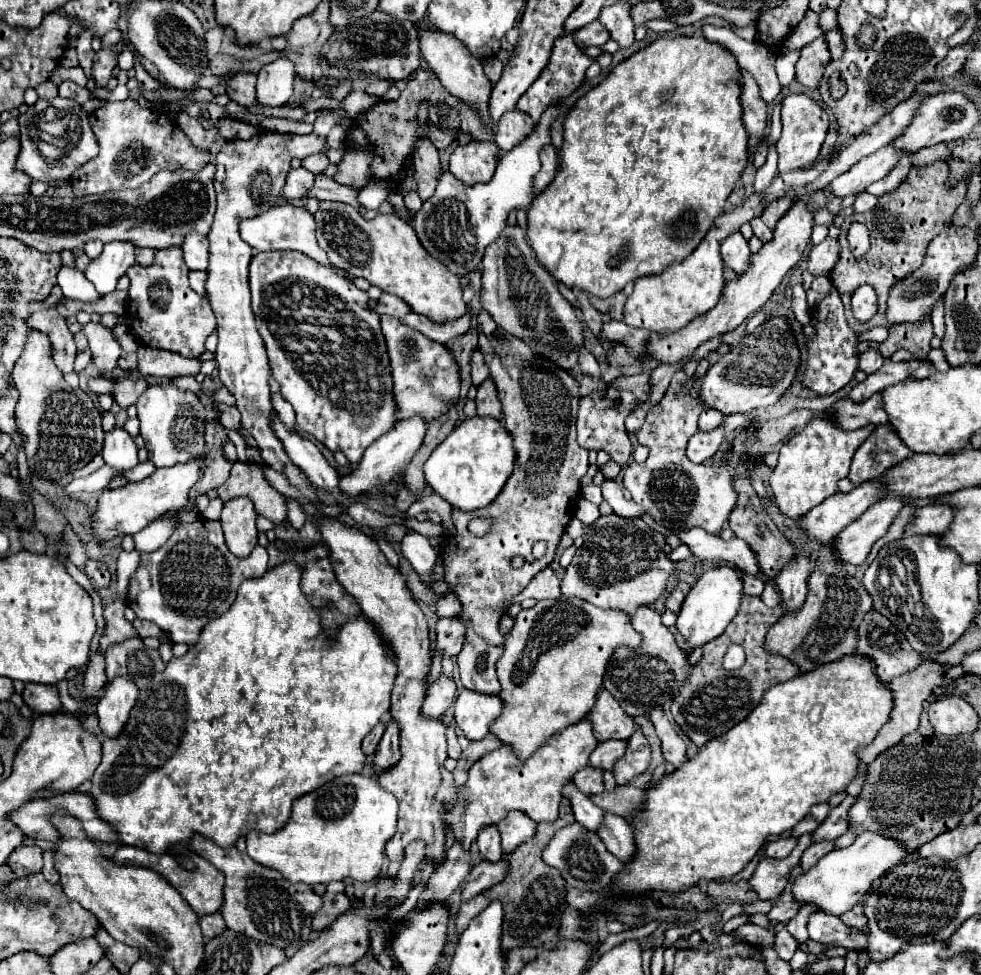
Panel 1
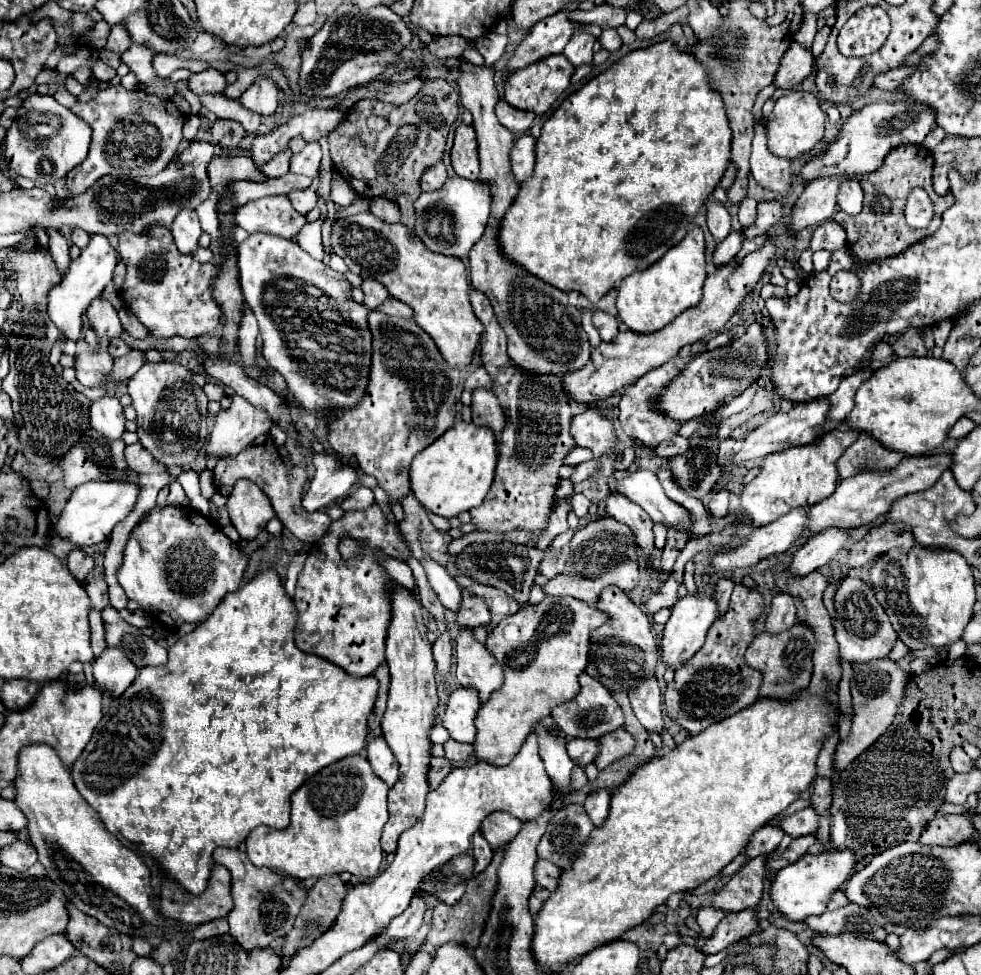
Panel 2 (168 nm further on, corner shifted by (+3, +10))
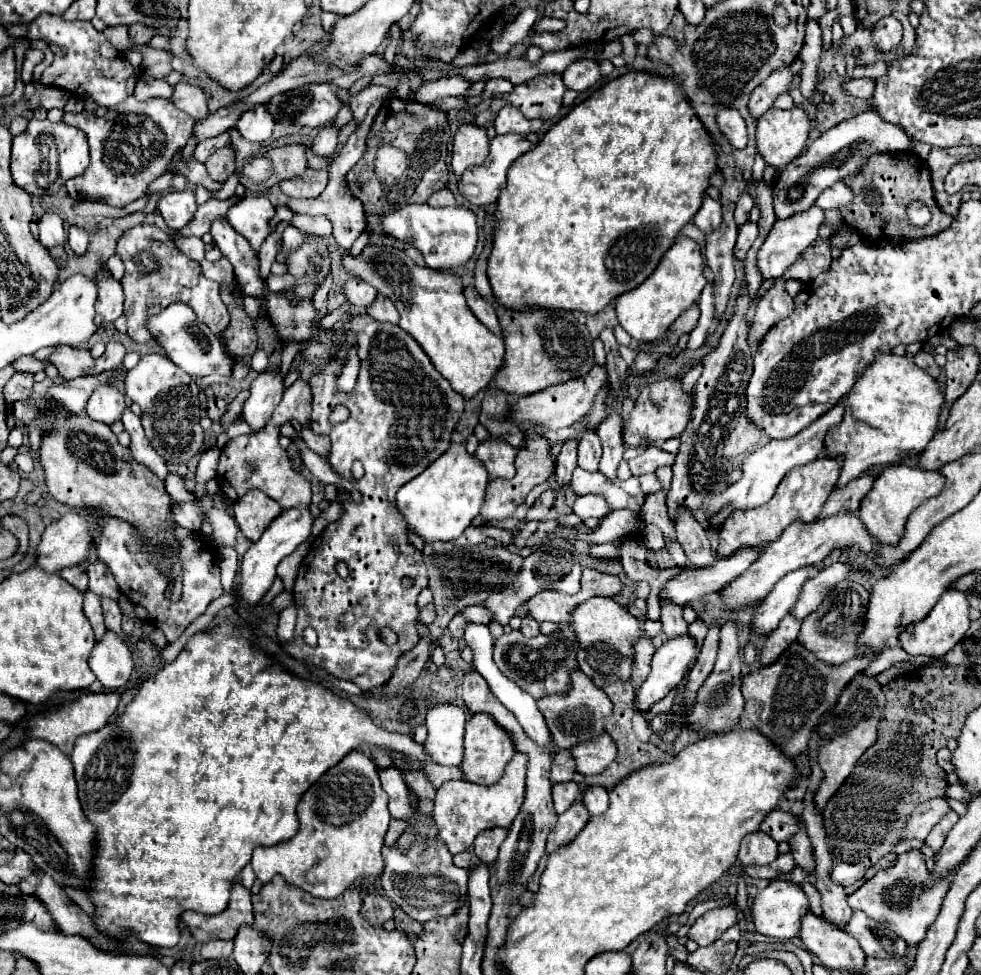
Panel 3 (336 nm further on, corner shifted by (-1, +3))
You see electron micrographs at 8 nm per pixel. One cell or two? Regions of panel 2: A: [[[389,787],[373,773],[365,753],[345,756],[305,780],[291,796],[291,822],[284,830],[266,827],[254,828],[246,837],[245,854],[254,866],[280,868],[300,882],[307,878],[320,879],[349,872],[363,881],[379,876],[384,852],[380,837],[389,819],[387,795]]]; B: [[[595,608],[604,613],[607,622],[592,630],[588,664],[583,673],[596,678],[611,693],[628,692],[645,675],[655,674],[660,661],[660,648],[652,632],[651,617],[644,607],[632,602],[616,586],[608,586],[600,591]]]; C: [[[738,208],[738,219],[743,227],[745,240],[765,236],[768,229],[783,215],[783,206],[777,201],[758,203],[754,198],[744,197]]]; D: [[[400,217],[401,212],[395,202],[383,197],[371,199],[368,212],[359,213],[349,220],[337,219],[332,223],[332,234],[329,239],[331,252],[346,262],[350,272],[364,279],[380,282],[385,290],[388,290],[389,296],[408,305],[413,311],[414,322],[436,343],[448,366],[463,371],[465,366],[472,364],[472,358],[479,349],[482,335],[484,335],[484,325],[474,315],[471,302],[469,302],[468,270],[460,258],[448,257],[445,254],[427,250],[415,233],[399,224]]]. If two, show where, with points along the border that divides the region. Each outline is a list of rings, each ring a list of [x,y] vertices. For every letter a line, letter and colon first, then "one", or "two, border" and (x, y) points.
A: one
B: one
C: two, border (758, 203), (752, 223), (743, 228)
D: two, border (369, 210), (386, 223), (398, 223)

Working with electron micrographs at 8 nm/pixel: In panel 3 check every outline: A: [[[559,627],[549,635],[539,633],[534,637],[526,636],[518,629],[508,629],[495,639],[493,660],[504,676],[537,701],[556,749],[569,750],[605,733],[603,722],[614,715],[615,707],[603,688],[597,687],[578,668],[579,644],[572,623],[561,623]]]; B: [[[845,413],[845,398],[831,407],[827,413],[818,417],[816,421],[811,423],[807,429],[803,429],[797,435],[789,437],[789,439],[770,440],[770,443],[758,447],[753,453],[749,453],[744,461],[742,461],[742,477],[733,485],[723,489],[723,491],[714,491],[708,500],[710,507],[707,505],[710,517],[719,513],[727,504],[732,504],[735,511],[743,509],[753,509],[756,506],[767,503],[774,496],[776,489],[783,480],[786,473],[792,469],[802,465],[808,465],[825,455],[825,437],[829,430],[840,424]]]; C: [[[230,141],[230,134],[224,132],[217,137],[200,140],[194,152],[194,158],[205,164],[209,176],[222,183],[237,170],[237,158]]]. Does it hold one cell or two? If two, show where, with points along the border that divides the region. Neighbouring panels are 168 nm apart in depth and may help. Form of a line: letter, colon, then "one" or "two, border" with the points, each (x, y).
A: two, border (577, 668), (571, 673), (570, 688), (567, 691), (543, 696), (537, 702)
B: one
C: two, border (229, 144), (219, 147), (205, 161), (205, 164)

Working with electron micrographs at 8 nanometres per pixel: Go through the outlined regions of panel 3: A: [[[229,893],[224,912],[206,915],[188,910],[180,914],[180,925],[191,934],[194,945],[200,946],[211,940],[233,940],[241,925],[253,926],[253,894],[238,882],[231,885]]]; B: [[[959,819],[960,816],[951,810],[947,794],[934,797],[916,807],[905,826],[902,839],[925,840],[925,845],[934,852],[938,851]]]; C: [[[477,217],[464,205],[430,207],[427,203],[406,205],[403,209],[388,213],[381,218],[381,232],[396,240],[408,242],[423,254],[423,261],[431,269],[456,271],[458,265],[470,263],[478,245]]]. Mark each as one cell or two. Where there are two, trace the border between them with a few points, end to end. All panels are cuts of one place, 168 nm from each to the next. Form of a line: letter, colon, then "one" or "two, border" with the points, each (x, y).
A: one
B: two, border (950, 809), (927, 833), (925, 839)
C: one

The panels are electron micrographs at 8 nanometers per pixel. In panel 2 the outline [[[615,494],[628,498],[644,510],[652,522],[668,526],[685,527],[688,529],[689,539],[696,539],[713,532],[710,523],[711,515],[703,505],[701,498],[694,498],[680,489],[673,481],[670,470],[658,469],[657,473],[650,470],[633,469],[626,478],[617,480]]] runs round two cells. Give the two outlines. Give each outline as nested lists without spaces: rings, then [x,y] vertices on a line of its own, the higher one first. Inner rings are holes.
[[[633,469],[626,478],[617,480],[615,494],[621,494],[621,497],[640,506],[654,523],[690,529],[691,512],[672,501],[660,485],[654,472]]]
[[[658,469],[656,477],[658,477],[660,486],[664,488],[666,495],[693,515],[691,528],[688,529],[689,539],[696,539],[713,532],[710,523],[711,515],[703,505],[701,498],[694,498],[680,489],[673,481],[670,470]]]

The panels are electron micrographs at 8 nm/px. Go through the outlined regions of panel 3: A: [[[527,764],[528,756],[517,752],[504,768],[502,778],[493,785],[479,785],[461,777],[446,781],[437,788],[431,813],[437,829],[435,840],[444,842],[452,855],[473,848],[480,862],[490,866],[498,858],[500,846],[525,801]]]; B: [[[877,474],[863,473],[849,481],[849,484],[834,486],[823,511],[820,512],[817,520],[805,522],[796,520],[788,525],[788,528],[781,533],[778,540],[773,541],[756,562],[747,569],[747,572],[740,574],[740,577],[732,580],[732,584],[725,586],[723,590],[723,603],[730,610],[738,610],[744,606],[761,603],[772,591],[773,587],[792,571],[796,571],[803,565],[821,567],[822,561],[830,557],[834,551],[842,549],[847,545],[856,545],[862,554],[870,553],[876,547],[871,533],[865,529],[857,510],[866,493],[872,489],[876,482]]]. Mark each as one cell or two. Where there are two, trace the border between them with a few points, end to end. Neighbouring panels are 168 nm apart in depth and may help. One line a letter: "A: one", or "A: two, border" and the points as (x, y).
A: two, border (508, 829), (503, 826), (492, 826), (482, 830), (473, 840), (473, 847)
B: two, border (856, 512), (840, 511), (817, 519)

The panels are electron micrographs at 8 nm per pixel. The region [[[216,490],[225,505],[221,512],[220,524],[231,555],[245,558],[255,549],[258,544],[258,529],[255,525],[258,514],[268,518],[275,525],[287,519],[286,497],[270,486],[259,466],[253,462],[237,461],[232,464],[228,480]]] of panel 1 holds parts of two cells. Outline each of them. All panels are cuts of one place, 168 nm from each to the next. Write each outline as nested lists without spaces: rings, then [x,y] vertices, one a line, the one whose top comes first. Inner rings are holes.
[[[253,462],[232,464],[228,480],[216,490],[223,503],[241,496],[250,498],[257,515],[268,518],[275,525],[287,519],[286,497],[270,486]]]
[[[241,496],[224,502],[220,524],[231,555],[245,558],[258,544],[258,529],[255,525],[257,511],[250,498]]]

